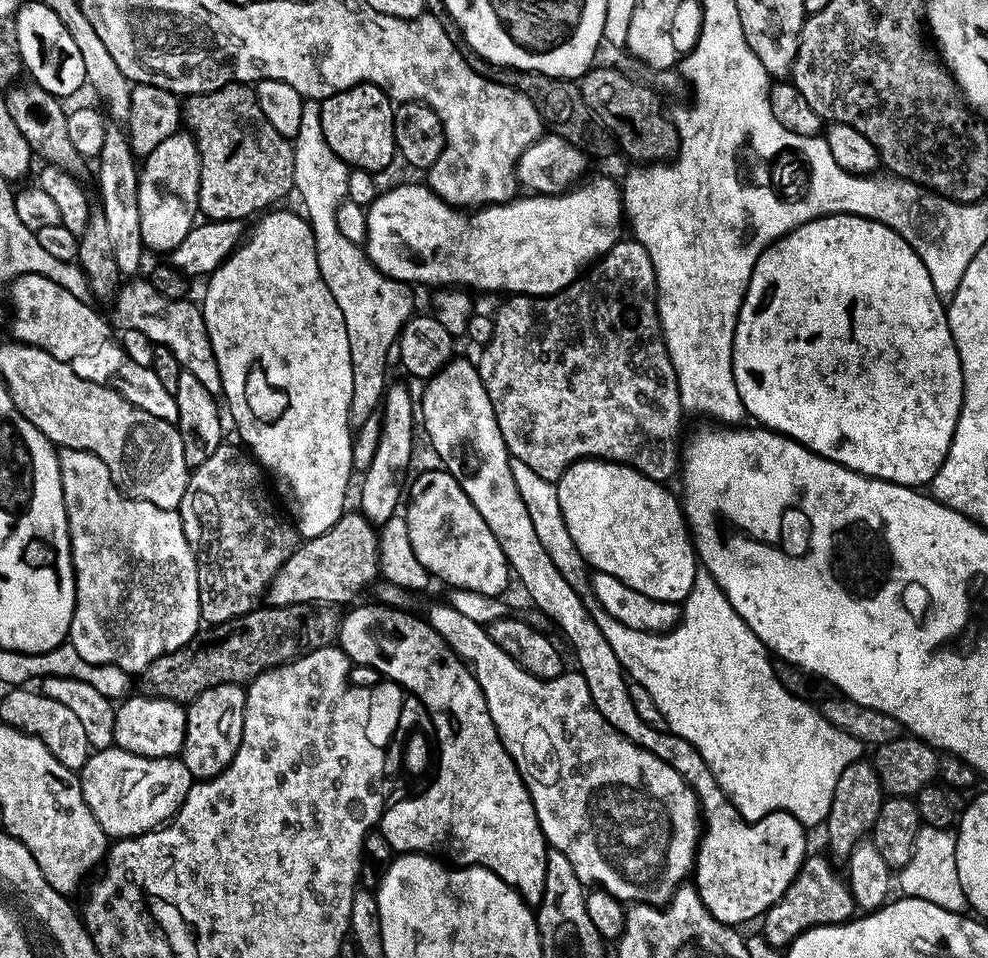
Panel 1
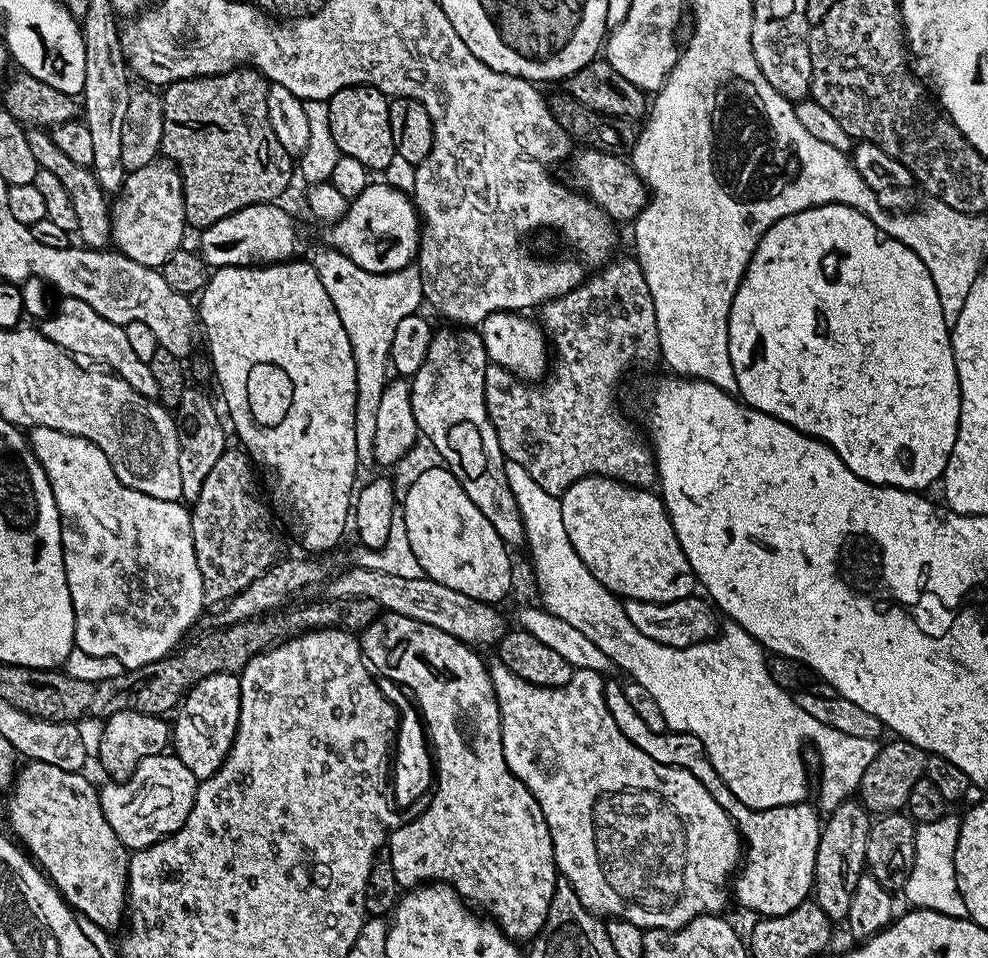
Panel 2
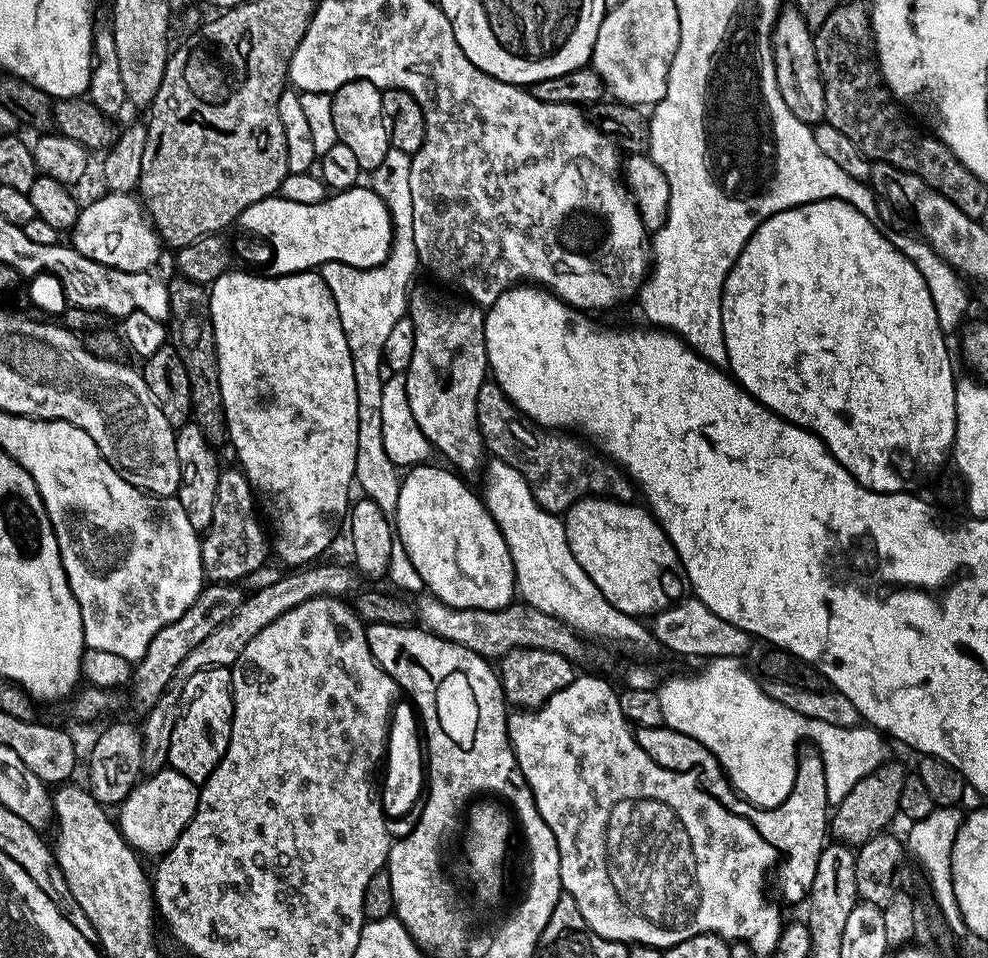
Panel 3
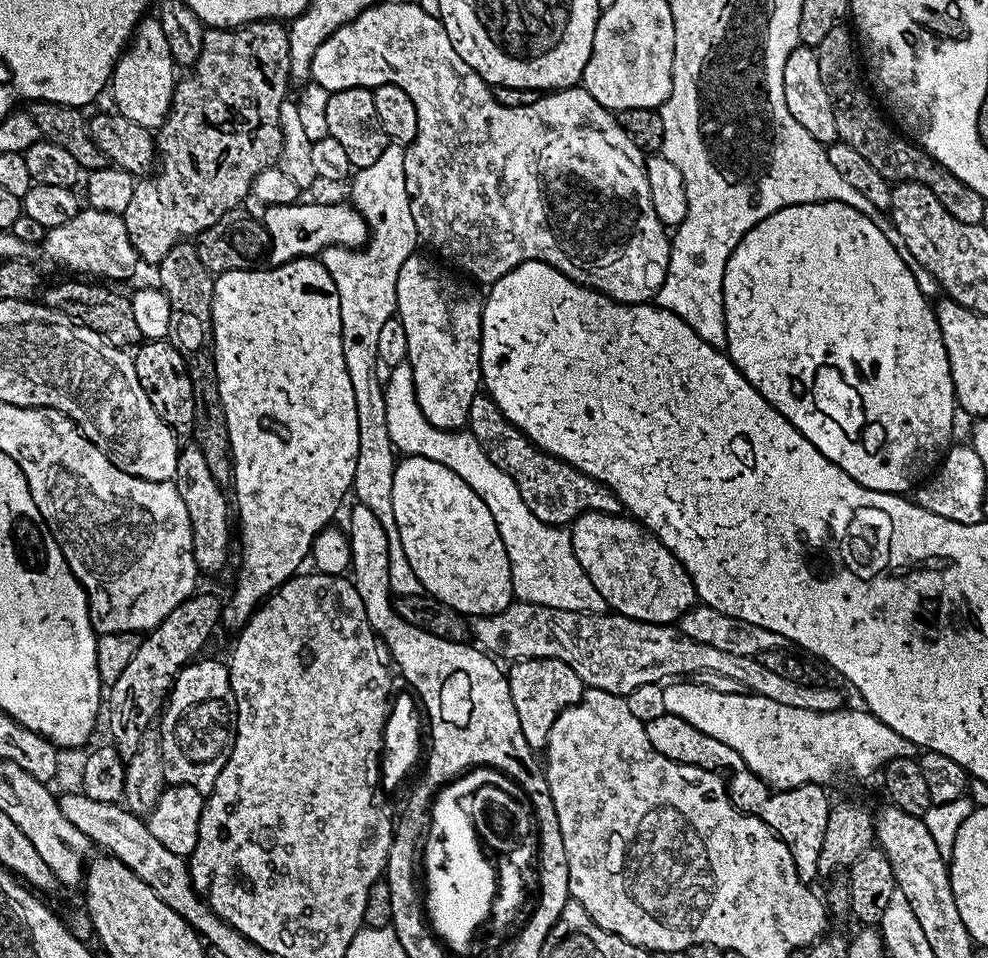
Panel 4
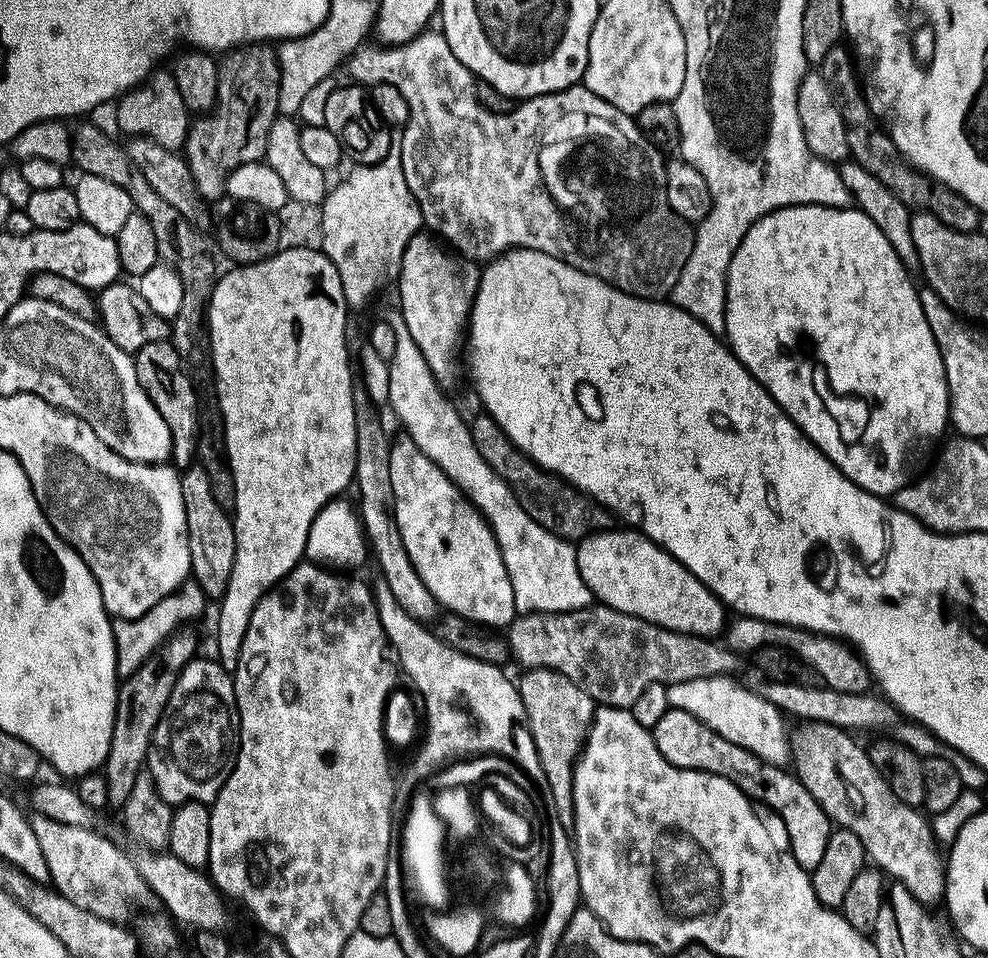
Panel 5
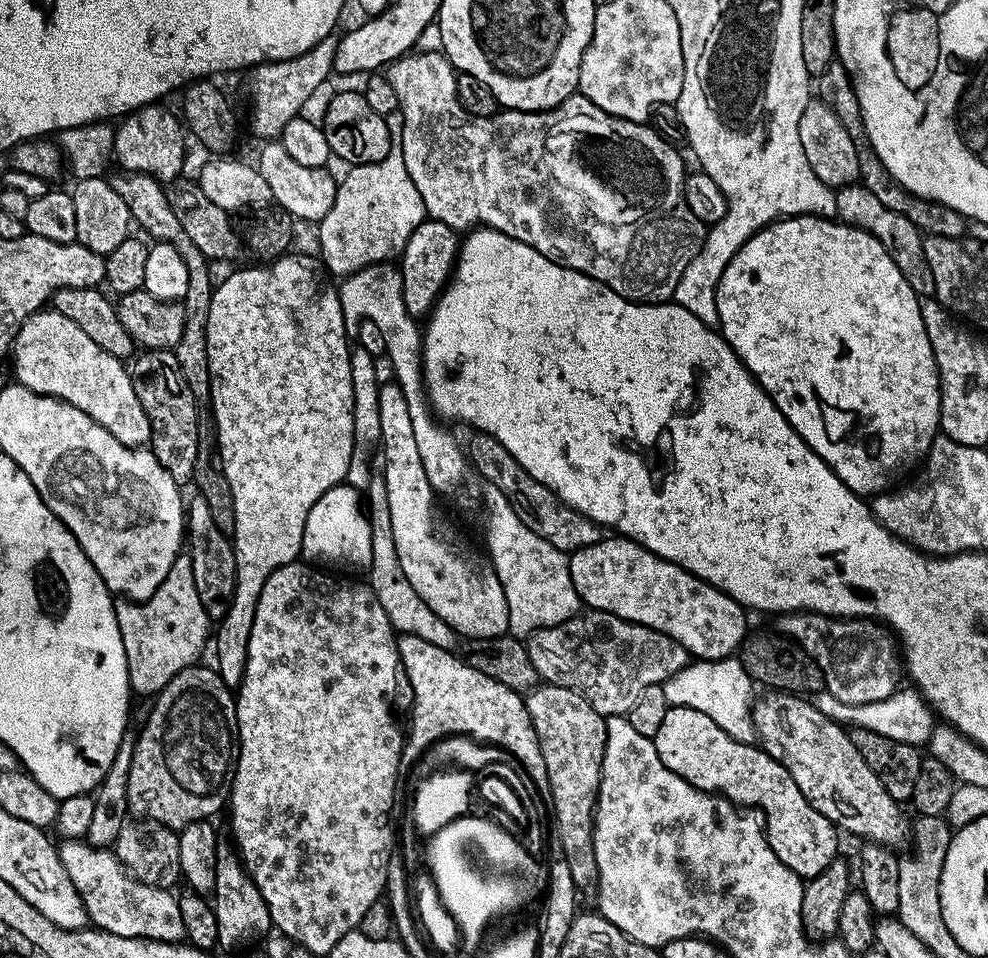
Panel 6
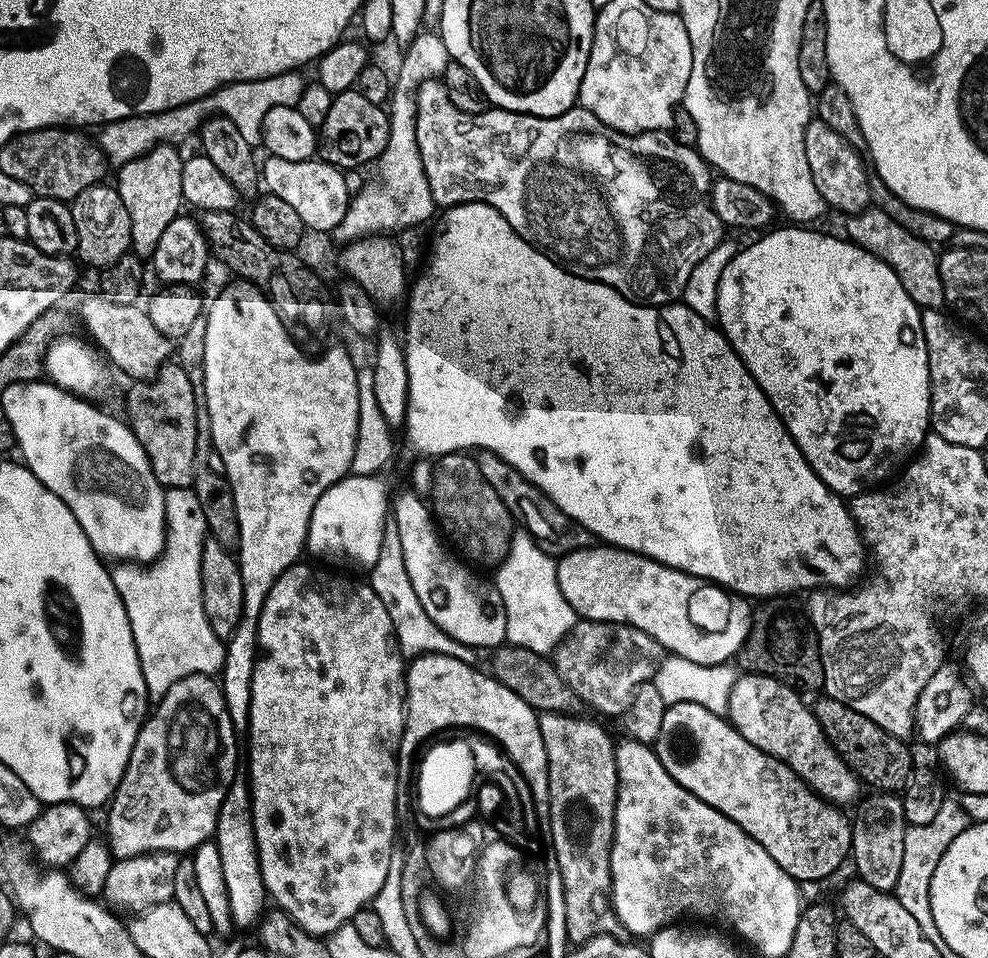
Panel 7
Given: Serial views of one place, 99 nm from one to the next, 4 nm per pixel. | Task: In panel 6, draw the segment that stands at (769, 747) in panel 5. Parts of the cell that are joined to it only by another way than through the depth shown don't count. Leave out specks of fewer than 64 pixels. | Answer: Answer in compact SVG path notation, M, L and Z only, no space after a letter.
M724 657L720 660L703 660L689 663L664 684L664 693L671 707L701 710L710 716L736 741L744 744L755 741L756 729L752 720L752 696L754 682L742 666L739 657Z

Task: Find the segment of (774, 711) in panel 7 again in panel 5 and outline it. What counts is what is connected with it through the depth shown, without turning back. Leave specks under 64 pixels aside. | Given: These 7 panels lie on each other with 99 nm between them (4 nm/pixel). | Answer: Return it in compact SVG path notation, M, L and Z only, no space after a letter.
M800 722L790 732L790 764L794 769L796 779L806 786L806 790L818 802L818 806L828 815L829 821L836 828L850 830L850 834L858 834L858 842L862 842L864 855L885 877L891 878L895 883L906 886L914 898L925 906L940 904L944 898L944 885L946 883L946 860L940 851L941 845L937 843L932 832L932 825L926 819L920 808L911 808L886 786L886 778L870 762L865 745L855 740L855 735L849 734L834 725L821 723Z

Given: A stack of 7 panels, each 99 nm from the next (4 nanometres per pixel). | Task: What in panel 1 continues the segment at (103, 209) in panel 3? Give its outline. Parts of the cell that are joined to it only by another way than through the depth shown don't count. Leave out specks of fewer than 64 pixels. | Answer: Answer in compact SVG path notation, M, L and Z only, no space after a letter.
M177 130L173 136L160 143L149 156L143 157L138 168L138 218L145 249L170 254L190 234L197 223L200 203L200 148L195 136Z

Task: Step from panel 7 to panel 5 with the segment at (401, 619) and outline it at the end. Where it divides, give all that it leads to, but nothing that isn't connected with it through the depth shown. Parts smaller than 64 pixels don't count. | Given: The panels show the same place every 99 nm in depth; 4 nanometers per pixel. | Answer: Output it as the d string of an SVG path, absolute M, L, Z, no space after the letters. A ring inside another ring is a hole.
M362 386L352 389L354 398L354 422L356 423L356 475L354 483L358 486L358 515L374 564L380 567L379 575L390 588L394 602L402 606L406 614L410 614L421 622L435 621L438 616L438 605L434 594L426 590L426 582L418 578L410 558L406 554L406 546L402 546L402 534L398 530L396 513L394 512L394 486L390 486L390 450L392 440L380 421L377 409L372 399ZM376 411L376 412L375 412Z

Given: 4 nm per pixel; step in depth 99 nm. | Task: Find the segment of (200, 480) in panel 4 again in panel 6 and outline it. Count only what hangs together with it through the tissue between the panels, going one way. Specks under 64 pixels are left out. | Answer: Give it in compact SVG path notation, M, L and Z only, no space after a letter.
M198 494L186 504L186 544L189 549L192 547L190 555L198 598L202 598L209 621L219 622L224 619L234 598L236 550L229 533L218 530L218 522L214 522L214 514L210 514L210 506L206 506L206 498Z

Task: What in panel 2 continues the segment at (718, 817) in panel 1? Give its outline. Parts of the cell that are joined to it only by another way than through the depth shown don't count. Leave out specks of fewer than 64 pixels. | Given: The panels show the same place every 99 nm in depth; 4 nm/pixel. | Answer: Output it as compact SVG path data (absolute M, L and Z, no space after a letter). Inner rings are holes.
M464 326L456 332L437 331L430 342L430 350L422 366L418 366L415 376L411 377L412 413L416 419L417 429L432 443L432 448L441 456L443 467L458 478L462 490L466 490L466 498L486 514L490 526L504 540L505 545L523 545L524 523L518 504L514 502L514 494L510 490L510 482L506 482L504 455L502 446L498 446L498 434L490 422L490 414L486 410L486 370L489 366L488 351L484 345L484 337L479 331ZM609 687L604 697L608 712L614 718L614 722L618 722L618 730L622 730L622 734L626 734L626 738L634 742L638 750L650 754L650 758L654 758L654 762L662 762L662 766L681 768L694 774L694 778L698 778L698 782L706 786L714 802L718 802L718 806L722 806L722 810L726 810L726 814L736 823L736 828L746 845L746 859L735 877L735 903L737 900L742 907L757 912L757 917L767 918L790 914L790 910L794 910L812 896L814 858L818 854L818 838L822 827L821 813L815 807L812 809L808 802L801 802L777 808L748 808L741 800L734 798L730 786L722 782L702 742L694 738L694 734L650 730L650 726L646 726L646 722L642 722L642 718L638 718L638 713L630 707L630 702L626 702L623 687Z

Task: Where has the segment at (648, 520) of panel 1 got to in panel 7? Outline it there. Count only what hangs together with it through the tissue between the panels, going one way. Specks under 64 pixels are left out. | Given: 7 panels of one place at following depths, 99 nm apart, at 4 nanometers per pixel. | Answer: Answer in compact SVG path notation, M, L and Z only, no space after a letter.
M593 546L591 548L583 548L577 552L571 552L556 560L556 573L558 574L558 586L562 590L562 598L566 598L566 602L570 602L570 606L576 611L577 617L585 620L601 620L602 622L614 622L615 624L629 624L638 630L642 630L646 634L650 634L650 638L657 640L661 649L665 653L673 656L681 656L690 659L692 662L702 664L727 664L739 653L740 648L744 645L744 640L748 636L749 630L752 629L753 605L745 597L739 594L733 594L727 588L712 583L710 580L703 580L697 576L691 576L685 572L680 572L677 568L671 568L665 564L659 564L657 560L652 560L648 556L640 556L636 552L628 552L625 548L614 548L611 546Z

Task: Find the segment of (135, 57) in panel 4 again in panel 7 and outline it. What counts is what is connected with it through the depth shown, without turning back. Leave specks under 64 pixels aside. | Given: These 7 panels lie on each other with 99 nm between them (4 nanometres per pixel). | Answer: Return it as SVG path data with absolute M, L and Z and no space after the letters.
M156 144L146 154L119 165L114 179L116 192L130 214L131 251L141 258L151 257L166 226L182 212L182 166L185 157L174 144Z

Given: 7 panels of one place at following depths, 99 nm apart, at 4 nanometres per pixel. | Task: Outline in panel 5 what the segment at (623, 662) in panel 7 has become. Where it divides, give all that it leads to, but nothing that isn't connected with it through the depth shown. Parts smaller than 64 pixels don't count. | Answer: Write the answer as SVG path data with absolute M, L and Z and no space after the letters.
M597 603L595 606L579 608L573 612L525 612L517 615L516 619L508 625L506 629L506 639L508 642L508 650L513 661L524 664L525 669L530 668L552 668L558 674L562 674L570 682L574 682L578 686L582 686L582 690L586 690L586 694L590 694L590 698L596 701L597 705L605 708L626 708L631 709L634 698L638 698L638 694L642 694L642 690L646 690L646 686L651 684L686 684L695 680L706 680L715 676L735 677L743 670L744 664L741 653L731 652L723 643L717 642L712 638L703 636L691 636L685 632L675 632L669 628L663 628L657 624L646 622L642 618L634 618L630 614L622 614L613 608L607 608L605 604Z

